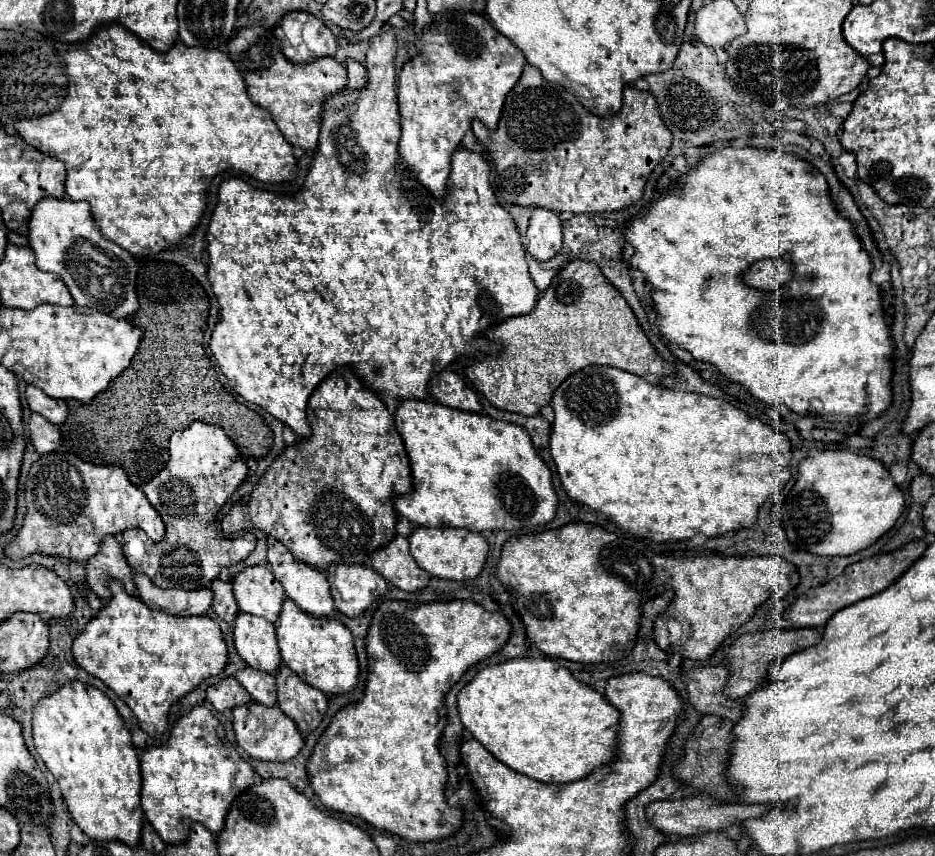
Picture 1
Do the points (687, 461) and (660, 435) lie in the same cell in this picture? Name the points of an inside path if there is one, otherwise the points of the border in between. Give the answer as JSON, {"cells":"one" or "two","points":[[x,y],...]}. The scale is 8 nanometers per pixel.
{"cells":"one","points":[[680,462]]}

